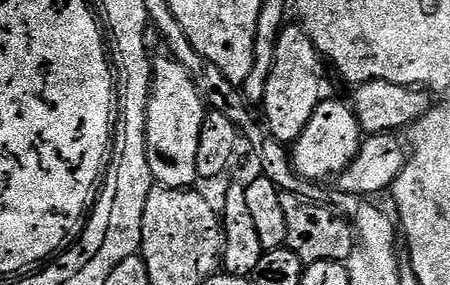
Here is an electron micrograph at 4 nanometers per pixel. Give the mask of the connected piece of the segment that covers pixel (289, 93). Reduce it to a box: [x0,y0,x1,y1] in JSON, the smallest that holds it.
[260,24,324,143]

